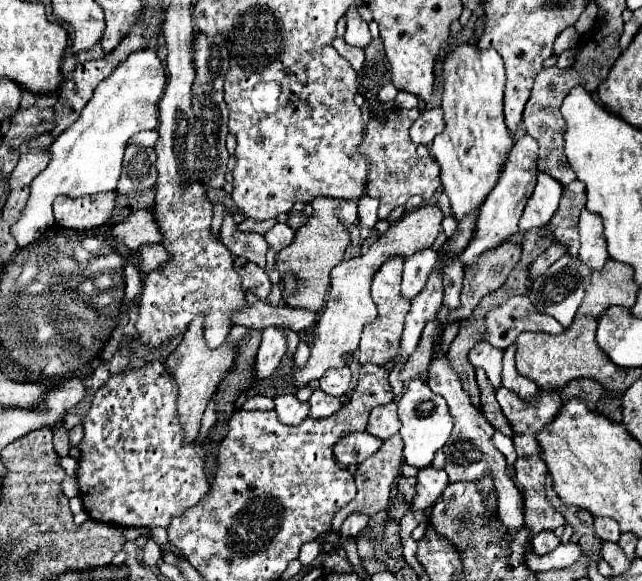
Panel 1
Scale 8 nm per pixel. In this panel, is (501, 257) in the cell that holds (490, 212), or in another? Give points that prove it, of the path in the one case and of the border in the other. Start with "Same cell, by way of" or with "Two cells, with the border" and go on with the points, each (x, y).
Two cells, with the border (465, 269), (475, 264), (476, 260), (484, 252), (493, 251), (494, 248), (500, 247), (507, 241)

